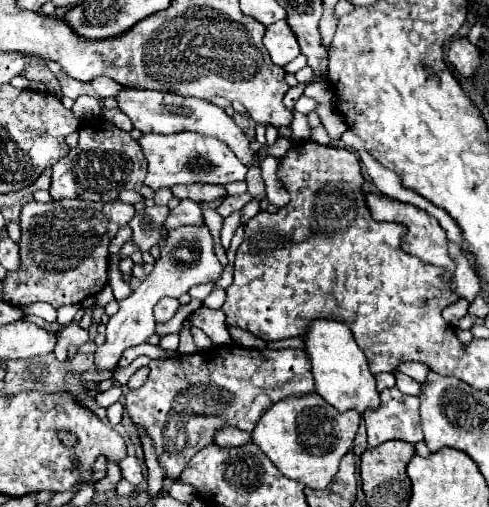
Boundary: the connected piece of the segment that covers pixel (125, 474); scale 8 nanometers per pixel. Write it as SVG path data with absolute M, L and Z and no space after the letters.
M128 456L128 458L120 460L118 466L120 466L120 474L122 474L122 478L128 480L130 484L138 486L138 484L144 480L142 470L140 470L140 466L138 466L138 460L136 460L134 456Z

